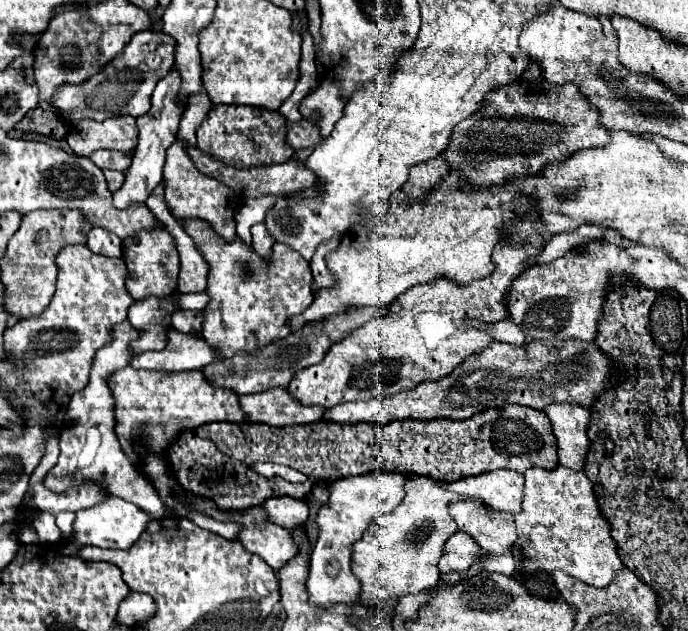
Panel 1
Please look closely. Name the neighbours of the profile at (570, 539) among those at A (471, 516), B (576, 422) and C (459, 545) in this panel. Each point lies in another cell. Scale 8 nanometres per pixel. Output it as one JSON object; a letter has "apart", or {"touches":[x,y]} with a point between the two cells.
{"A":{"touches":[516,532]},"B":{"touches":[569,467]},"C":"apart"}

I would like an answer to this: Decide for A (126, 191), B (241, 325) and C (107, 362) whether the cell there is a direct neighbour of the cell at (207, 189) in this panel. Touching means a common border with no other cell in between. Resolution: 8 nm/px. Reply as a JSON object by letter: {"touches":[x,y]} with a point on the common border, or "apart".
{"A":{"touches":[165,158]},"B":{"touches":[211,229]},"C":"apart"}

